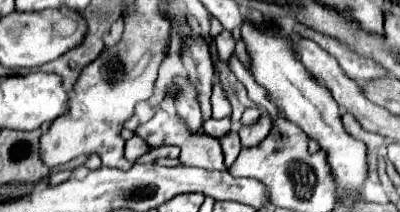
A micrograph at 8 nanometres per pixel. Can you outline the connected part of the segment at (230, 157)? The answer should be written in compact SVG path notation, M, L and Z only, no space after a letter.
M230 132L220 138L220 144L222 144L222 152L224 152L224 164L226 164L226 168L230 168L230 164L234 164L238 152L242 150L240 138L236 132Z

